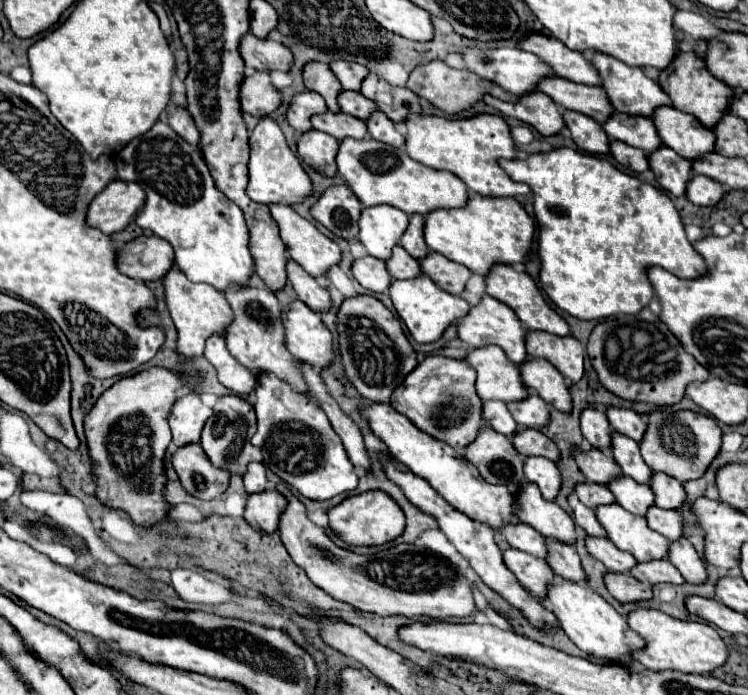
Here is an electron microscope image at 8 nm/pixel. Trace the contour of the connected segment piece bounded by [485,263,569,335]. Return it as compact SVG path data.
M497 263L489 269L489 273L485 275L485 287L487 287L487 293L495 299L499 299L501 303L509 305L515 315L519 317L519 321L527 327L527 329L539 329L539 331L549 331L549 333L555 333L555 335L569 335L569 327L565 323L565 319L561 315L557 315L543 299L541 291L537 289L535 281L527 275L527 273L517 273L511 265L503 265L503 263Z

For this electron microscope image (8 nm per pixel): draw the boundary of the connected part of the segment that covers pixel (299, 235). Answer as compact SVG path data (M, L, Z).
M269 205L269 211L273 215L273 219L277 221L279 229L281 229L281 239L285 243L287 255L297 261L307 273L311 273L313 277L321 277L331 265L339 263L341 259L341 251L337 247L337 243L333 243L329 237L325 237L313 223L309 223L307 219L303 219L301 215L297 215L293 211L293 207L289 205Z

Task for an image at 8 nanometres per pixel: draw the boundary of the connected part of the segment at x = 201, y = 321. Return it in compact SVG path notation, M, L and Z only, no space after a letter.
M177 267L169 269L169 273L163 277L163 287L165 287L167 309L171 313L171 319L173 319L175 327L177 327L177 333L179 333L177 351L185 357L203 355L205 339L211 333L221 333L223 335L225 327L233 319L233 313L231 313L231 307L229 307L227 299L223 297L221 291L217 291L215 287L211 287L207 283L189 281Z

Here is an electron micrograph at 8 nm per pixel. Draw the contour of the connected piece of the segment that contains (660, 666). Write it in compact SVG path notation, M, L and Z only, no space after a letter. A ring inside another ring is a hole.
M637 607L627 615L629 627L639 633L645 641L645 647L633 651L633 659L639 661L643 667L651 671L681 671L681 673L697 673L697 675L707 675L715 667L721 667L727 657L727 647L719 633L709 627L707 623L699 621L681 621L675 619L659 609L649 609L649 607Z

